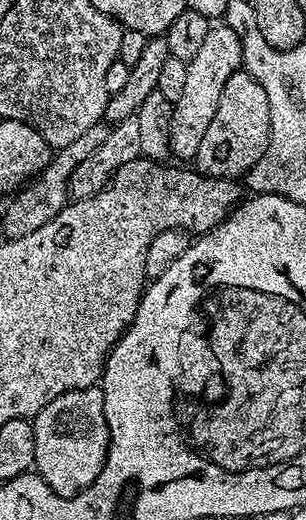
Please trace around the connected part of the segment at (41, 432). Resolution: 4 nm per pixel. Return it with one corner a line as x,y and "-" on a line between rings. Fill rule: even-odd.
98,385
84,390
67,390
57,400
45,404
33,419
35,428
34,473
43,477
43,482
52,494
71,498
88,490
97,480
107,463
107,448
111,433
105,420
103,391

